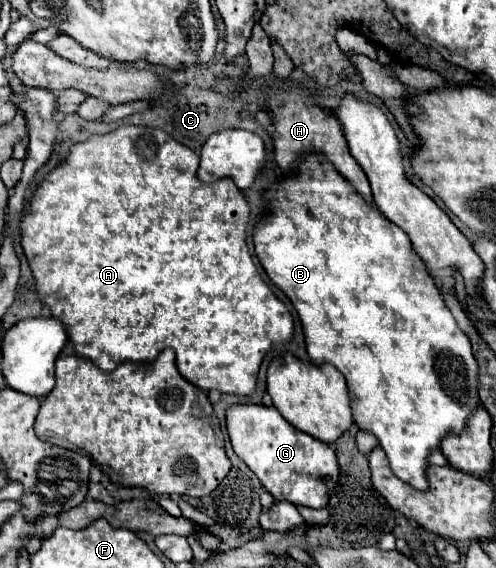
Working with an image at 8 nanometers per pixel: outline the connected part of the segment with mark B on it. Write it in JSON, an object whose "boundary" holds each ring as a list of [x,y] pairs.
{"boundary":[[[306,154],[302,156],[302,160],[298,160],[296,168],[292,174],[284,176],[284,180],[272,184],[266,192],[264,192],[264,200],[268,202],[268,214],[264,218],[258,220],[258,224],[254,226],[254,248],[256,248],[256,256],[262,264],[262,268],[266,270],[268,278],[272,280],[272,284],[276,284],[294,304],[302,326],[304,326],[304,336],[306,336],[306,348],[308,348],[308,356],[310,360],[314,360],[316,364],[322,362],[330,362],[334,364],[346,378],[346,386],[348,386],[348,394],[352,400],[352,414],[354,414],[354,422],[358,424],[360,430],[366,430],[370,434],[374,434],[380,440],[380,446],[384,448],[390,466],[394,470],[394,474],[404,480],[406,484],[411,485],[420,491],[428,489],[428,481],[426,479],[426,466],[428,466],[428,454],[440,446],[442,438],[448,432],[462,432],[466,426],[466,418],[472,414],[472,410],[480,404],[478,400],[478,364],[472,356],[472,348],[468,342],[468,336],[458,328],[456,320],[452,318],[452,312],[446,308],[442,296],[438,294],[434,282],[430,276],[426,276],[426,270],[422,266],[422,262],[414,256],[412,252],[412,244],[410,238],[404,234],[404,230],[400,230],[396,224],[392,224],[388,218],[382,216],[382,212],[374,206],[374,204],[366,204],[366,200],[362,200],[362,196],[358,196],[358,192],[354,192],[354,186],[350,182],[346,182],[342,176],[338,176],[336,168],[332,168],[332,164],[328,160],[324,160],[320,154]]]}

